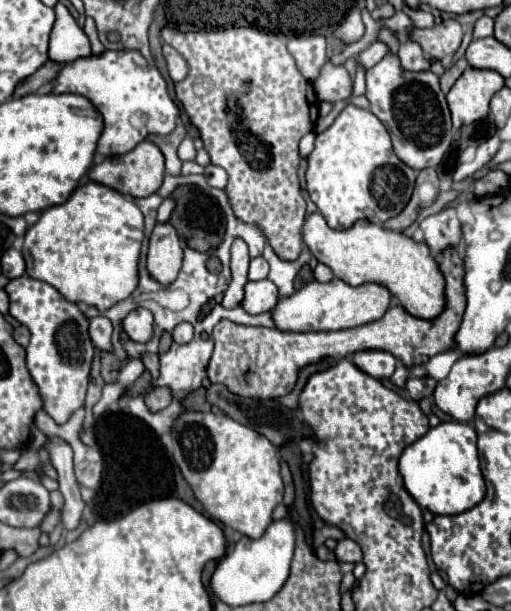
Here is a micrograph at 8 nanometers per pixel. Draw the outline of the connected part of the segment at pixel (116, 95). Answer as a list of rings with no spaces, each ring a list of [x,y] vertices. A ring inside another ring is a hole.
[[[124,50],[124,52],[104,52],[102,56],[90,56],[90,58],[78,58],[74,62],[68,62],[62,72],[56,78],[56,88],[52,90],[56,94],[72,92],[86,96],[104,116],[104,132],[98,140],[98,152],[100,154],[126,154],[136,144],[140,144],[148,134],[170,134],[178,120],[178,108],[168,96],[168,88],[156,66],[148,66],[146,60],[138,50]]]

